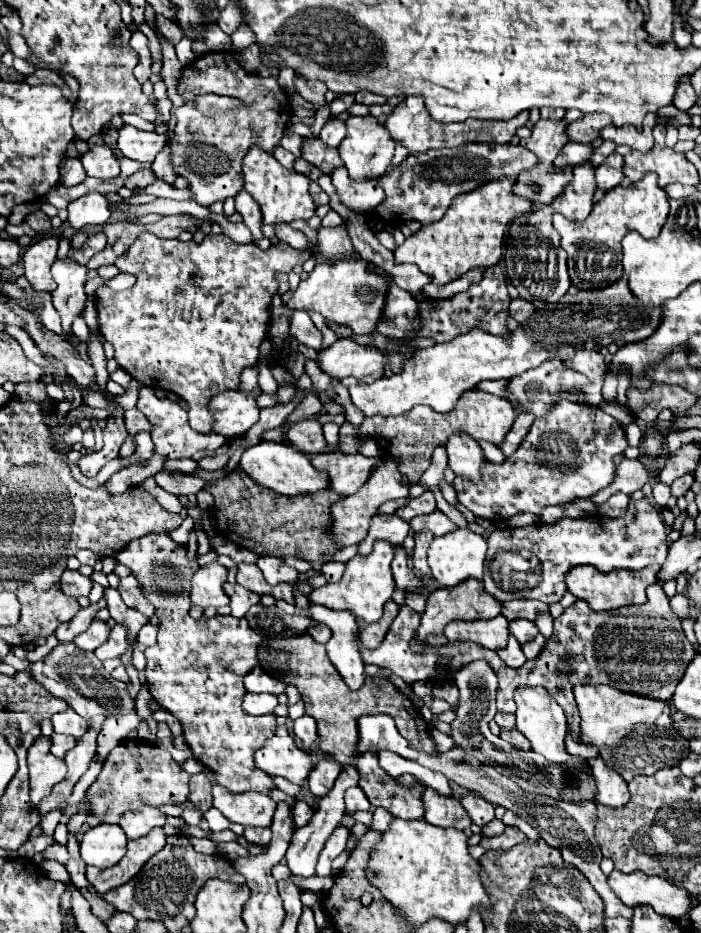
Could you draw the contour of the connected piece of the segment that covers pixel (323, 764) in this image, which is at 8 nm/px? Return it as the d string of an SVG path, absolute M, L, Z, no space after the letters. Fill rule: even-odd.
M320 759L308 775L308 787L310 787L312 795L324 797L332 789L332 785L334 785L336 777L340 775L340 771L342 771L342 765L338 761Z

